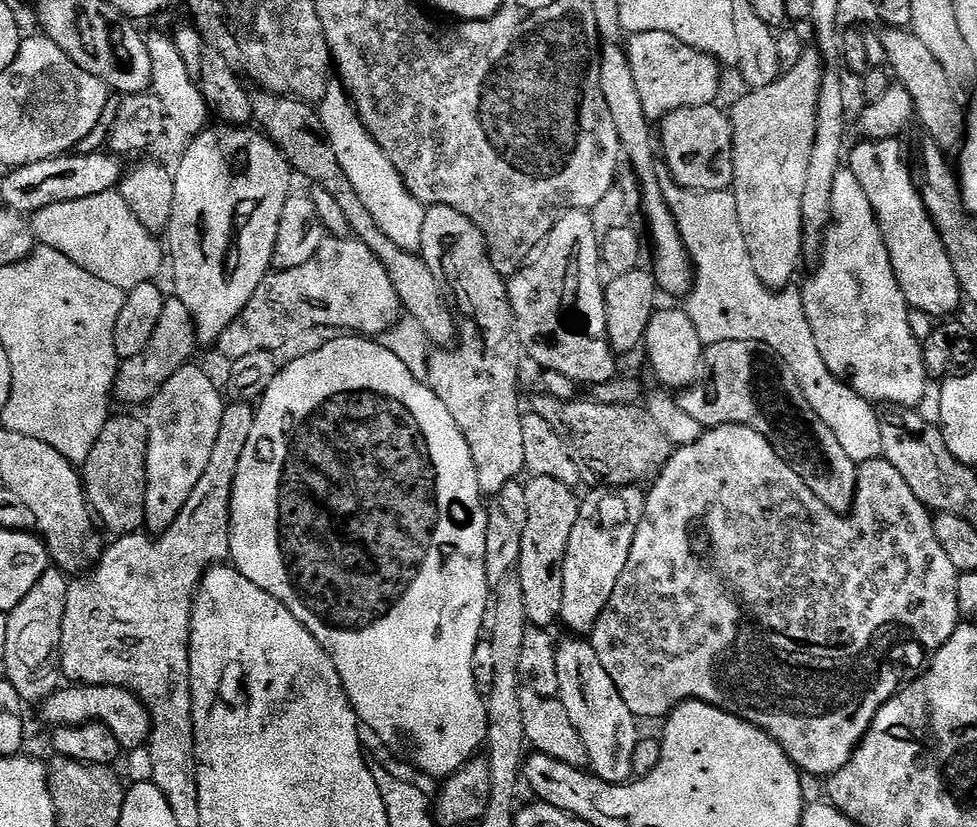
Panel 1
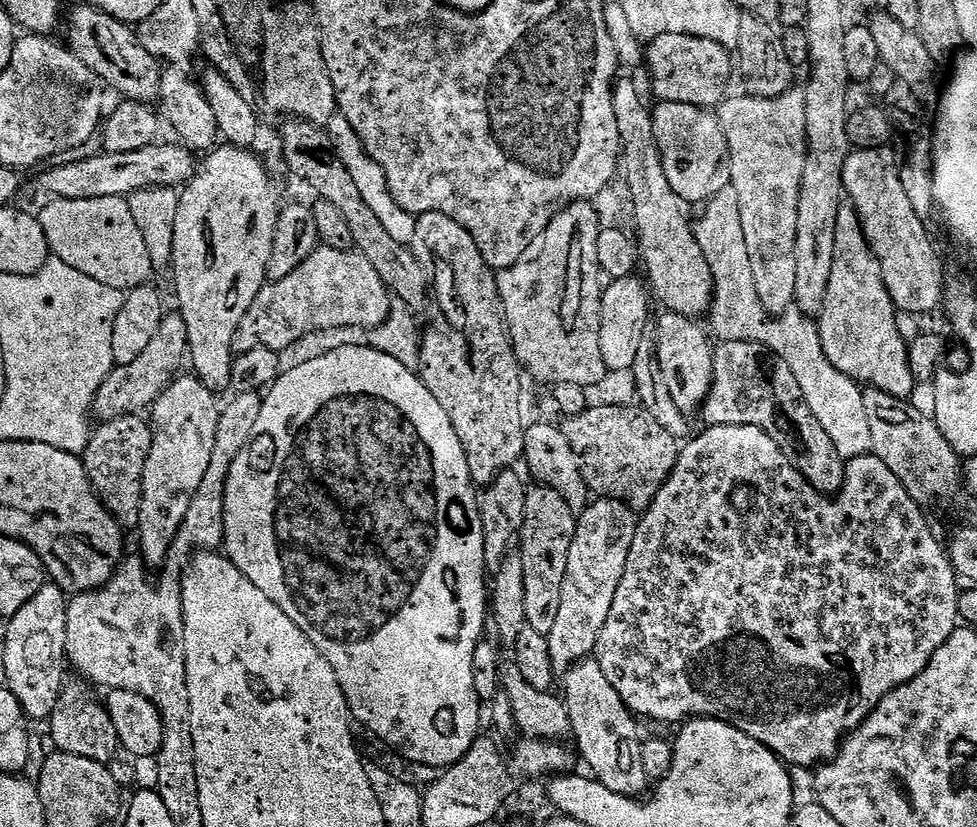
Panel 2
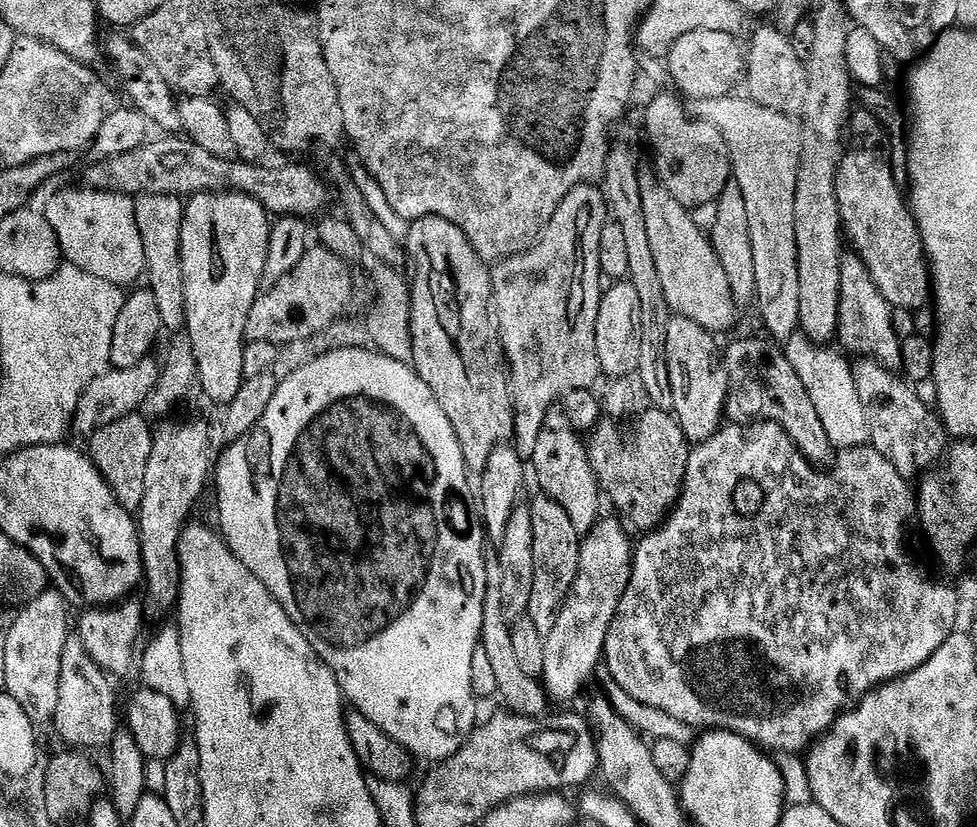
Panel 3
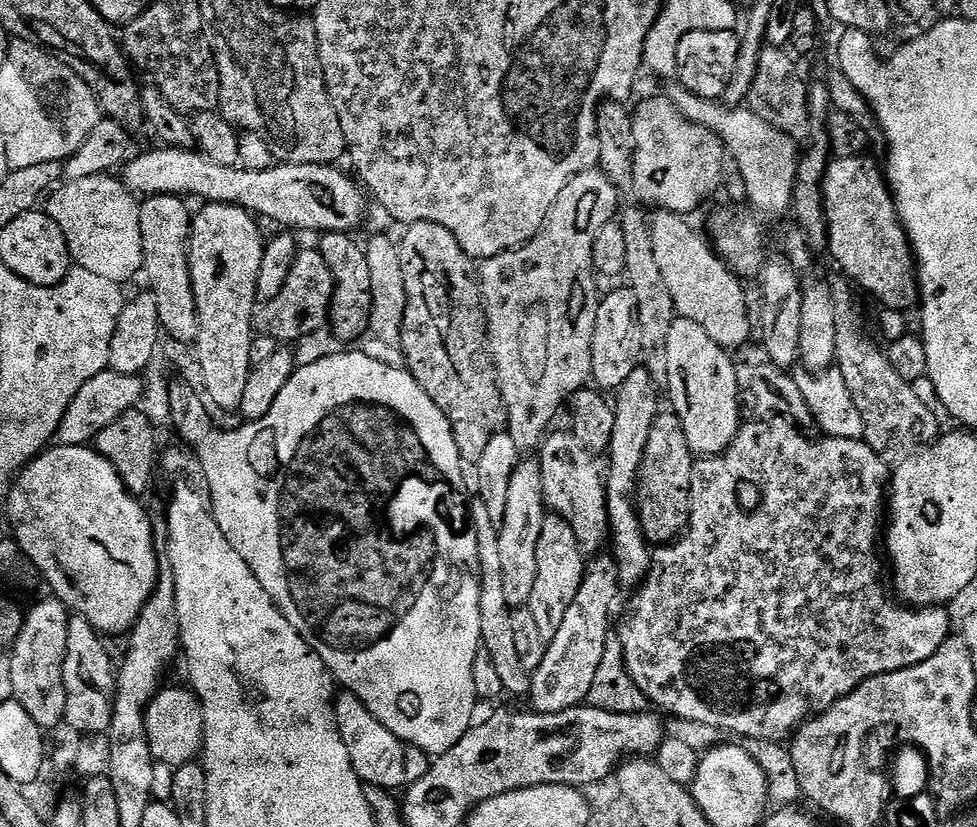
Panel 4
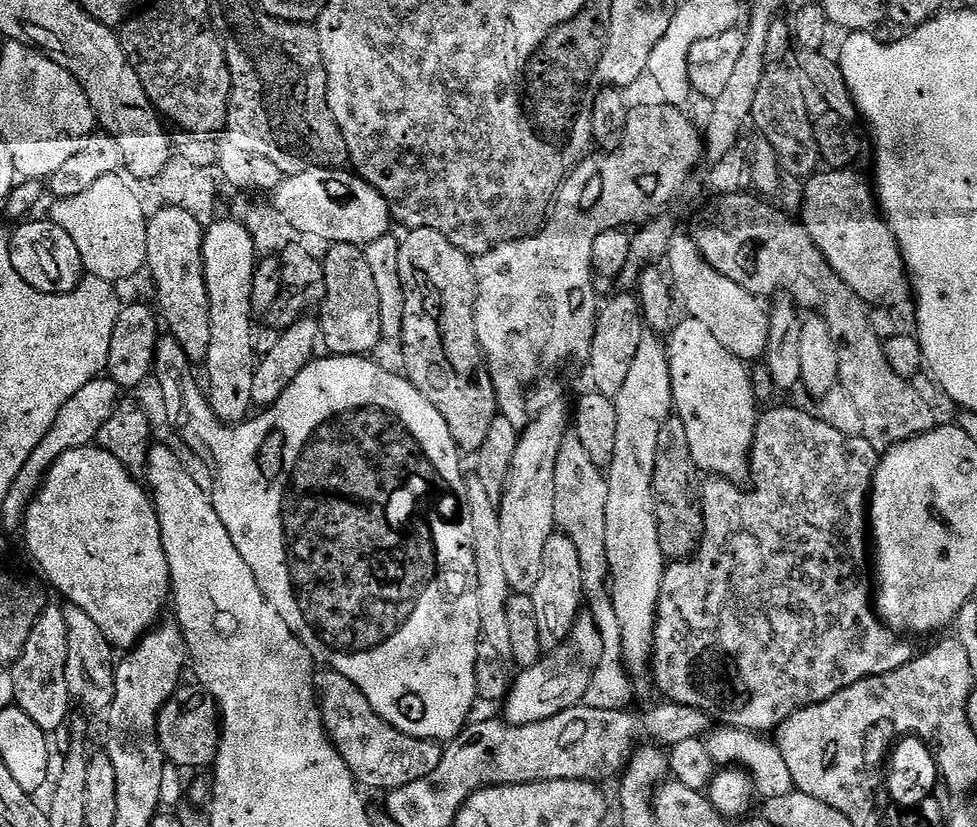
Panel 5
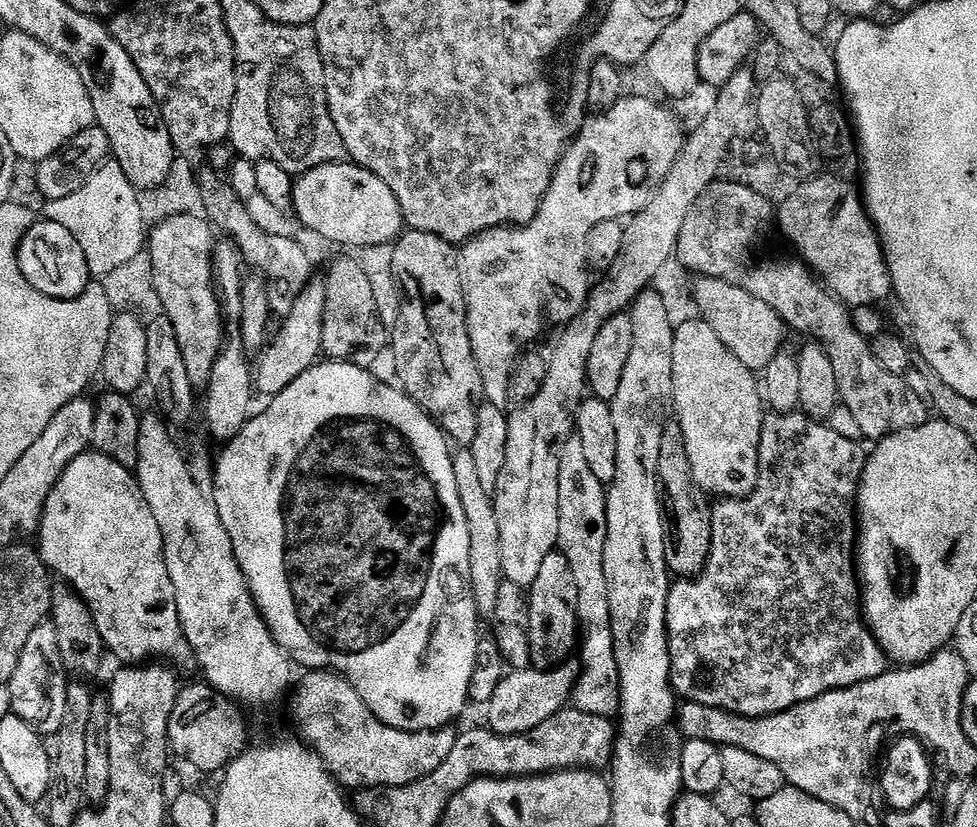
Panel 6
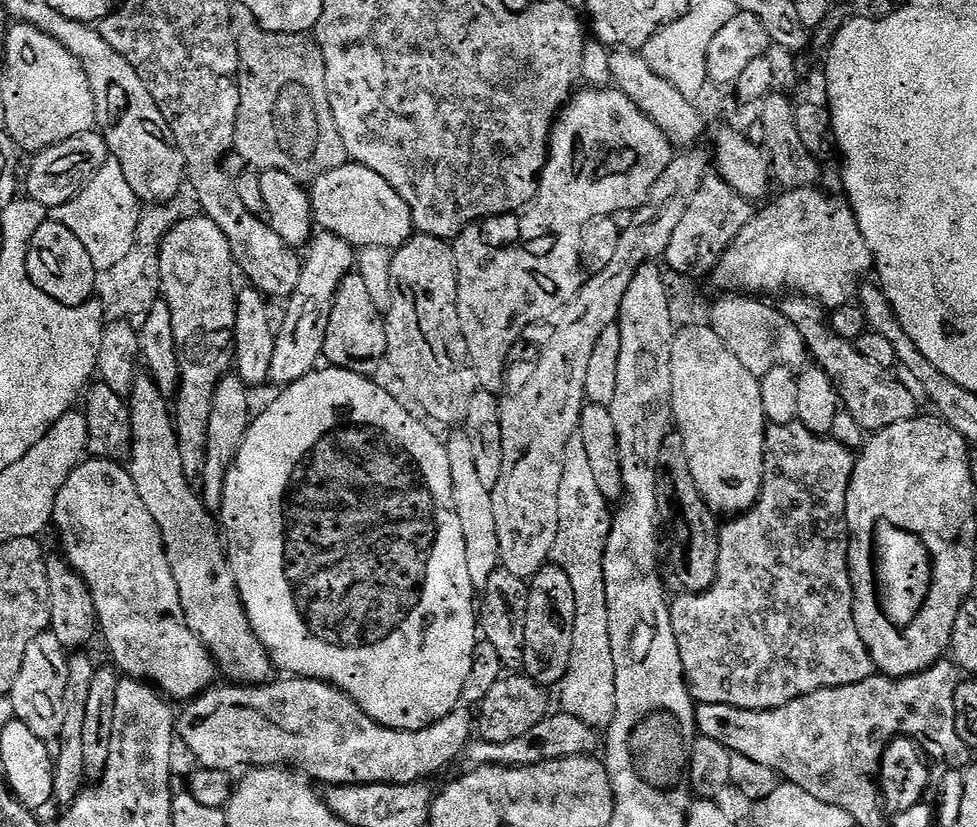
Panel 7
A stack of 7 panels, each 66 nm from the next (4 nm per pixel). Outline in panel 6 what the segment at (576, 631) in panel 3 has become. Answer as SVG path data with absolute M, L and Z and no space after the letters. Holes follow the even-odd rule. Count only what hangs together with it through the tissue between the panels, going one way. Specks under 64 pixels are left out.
M565 662L551 670L529 666L525 672L509 671L486 706L486 727L499 736L517 736L542 726L546 718L554 718L554 714L569 707L579 677L580 665L576 662Z

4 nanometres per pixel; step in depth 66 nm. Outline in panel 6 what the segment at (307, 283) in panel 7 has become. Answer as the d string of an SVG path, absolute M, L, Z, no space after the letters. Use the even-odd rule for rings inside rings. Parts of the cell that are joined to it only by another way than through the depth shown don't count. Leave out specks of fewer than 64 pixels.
M313 279L312 283L306 286L294 302L294 310L283 317L283 324L280 331L269 339L263 352L259 355L260 365L257 363L254 368L254 388L264 398L271 398L282 394L290 382L302 378L306 370L313 368L322 356L322 322L326 314L326 286L324 280Z

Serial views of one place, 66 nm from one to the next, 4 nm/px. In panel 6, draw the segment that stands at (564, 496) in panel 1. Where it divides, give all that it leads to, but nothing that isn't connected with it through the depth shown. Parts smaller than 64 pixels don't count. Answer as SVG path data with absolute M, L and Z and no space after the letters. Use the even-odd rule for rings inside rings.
M558 551L546 554L538 578L534 578L528 592L528 609L530 610L530 658L531 667L551 670L560 667L573 655L578 644L578 585L570 570L570 562Z

